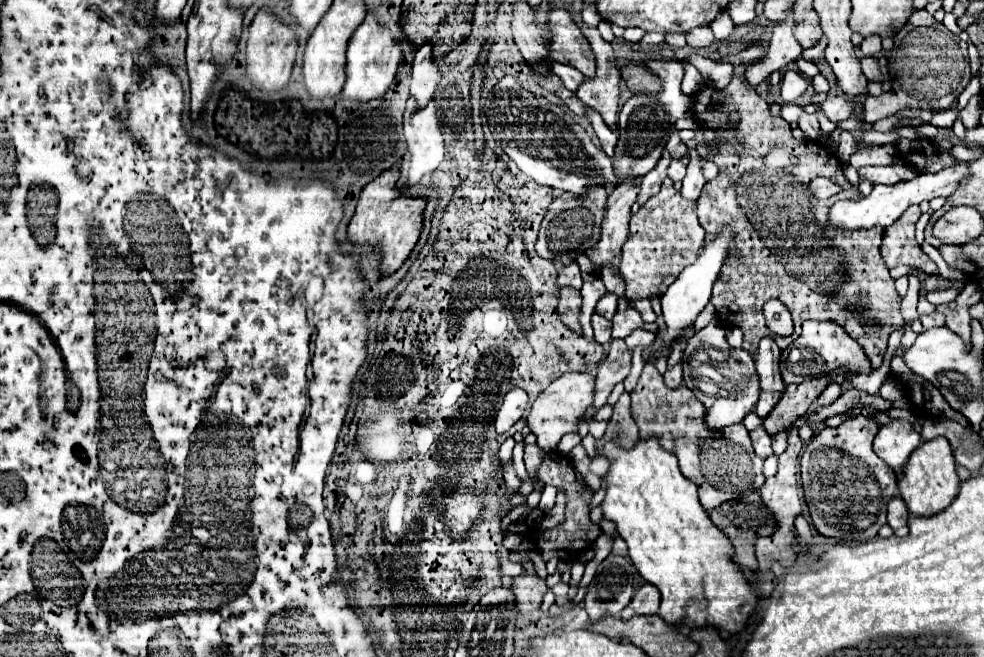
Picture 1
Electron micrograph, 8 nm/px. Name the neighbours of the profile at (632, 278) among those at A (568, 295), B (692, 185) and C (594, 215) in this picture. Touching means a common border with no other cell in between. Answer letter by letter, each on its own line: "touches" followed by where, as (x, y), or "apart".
A: apart
B: touches (685, 198)
C: apart

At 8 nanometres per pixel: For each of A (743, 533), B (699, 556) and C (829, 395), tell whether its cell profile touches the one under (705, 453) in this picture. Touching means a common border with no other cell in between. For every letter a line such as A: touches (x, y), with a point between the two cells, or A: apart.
A: touches (732, 499)
B: touches (678, 467)
C: apart

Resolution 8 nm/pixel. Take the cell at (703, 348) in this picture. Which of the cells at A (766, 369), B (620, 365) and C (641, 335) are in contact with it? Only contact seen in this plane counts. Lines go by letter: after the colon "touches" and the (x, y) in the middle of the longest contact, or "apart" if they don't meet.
A: touches (756, 373)
B: apart
C: apart

